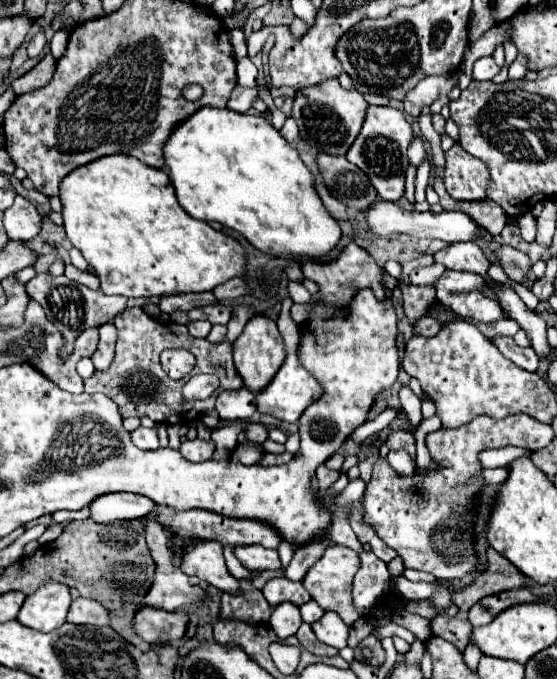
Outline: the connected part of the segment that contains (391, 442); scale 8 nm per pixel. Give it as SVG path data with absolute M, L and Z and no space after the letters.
M408 429L392 431L388 435L388 439L386 439L386 445L388 445L388 449L404 449L404 451L408 451L412 459L416 457L416 439L414 439L414 433L408 431Z

